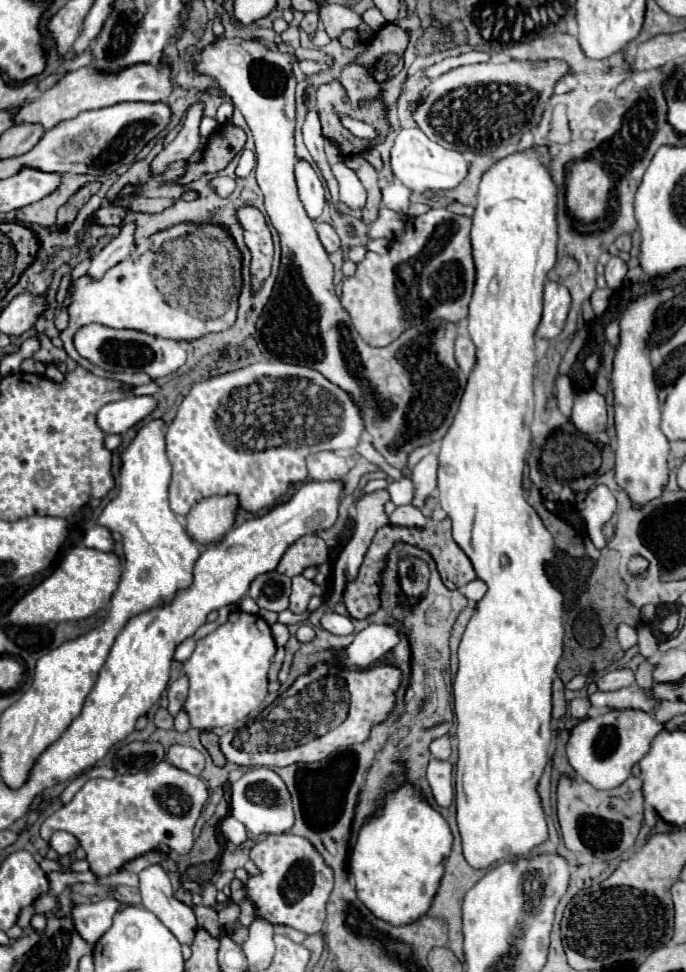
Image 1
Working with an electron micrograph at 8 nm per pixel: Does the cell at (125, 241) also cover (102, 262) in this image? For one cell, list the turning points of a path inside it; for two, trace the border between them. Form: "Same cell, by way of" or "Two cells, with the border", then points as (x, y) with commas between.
Same cell, by way of (114, 246), (102, 261)

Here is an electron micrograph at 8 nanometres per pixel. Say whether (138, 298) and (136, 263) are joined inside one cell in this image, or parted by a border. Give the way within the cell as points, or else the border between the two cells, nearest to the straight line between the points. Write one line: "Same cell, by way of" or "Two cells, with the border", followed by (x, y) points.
Same cell, by way of (139, 281)

